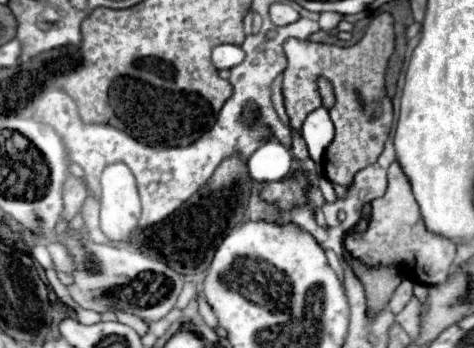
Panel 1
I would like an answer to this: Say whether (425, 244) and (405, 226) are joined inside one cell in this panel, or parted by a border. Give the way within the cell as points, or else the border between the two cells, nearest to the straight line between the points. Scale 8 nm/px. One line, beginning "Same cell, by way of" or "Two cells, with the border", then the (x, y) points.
Same cell, by way of (409, 243)

